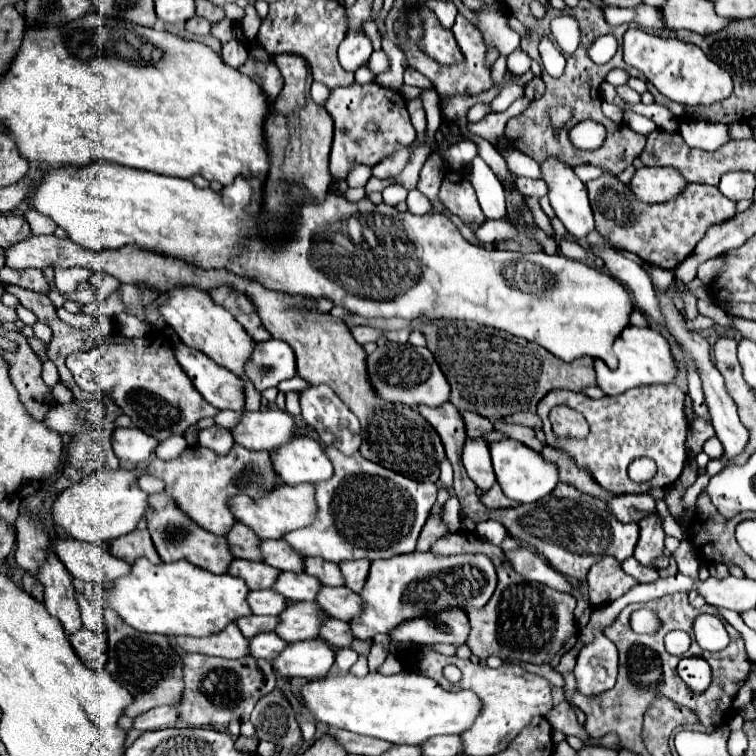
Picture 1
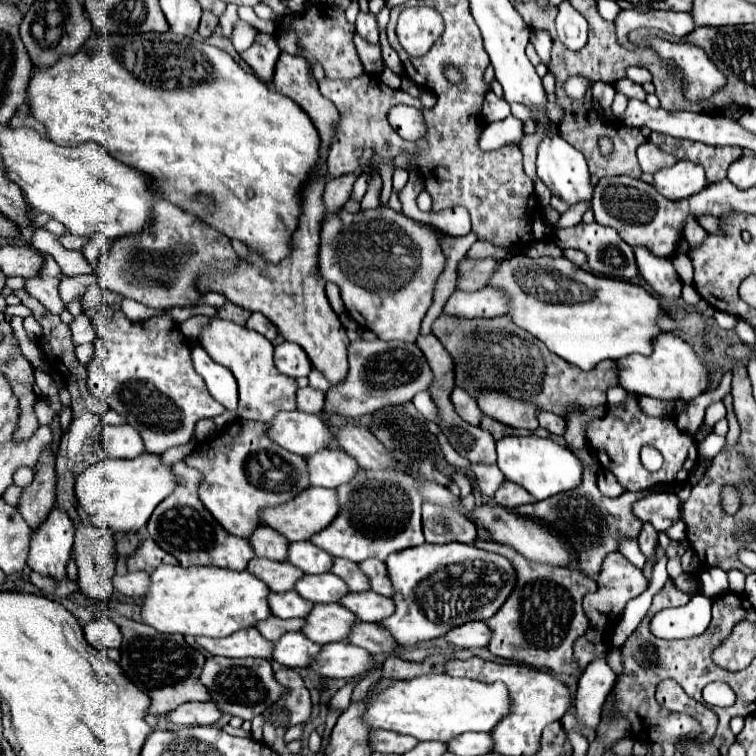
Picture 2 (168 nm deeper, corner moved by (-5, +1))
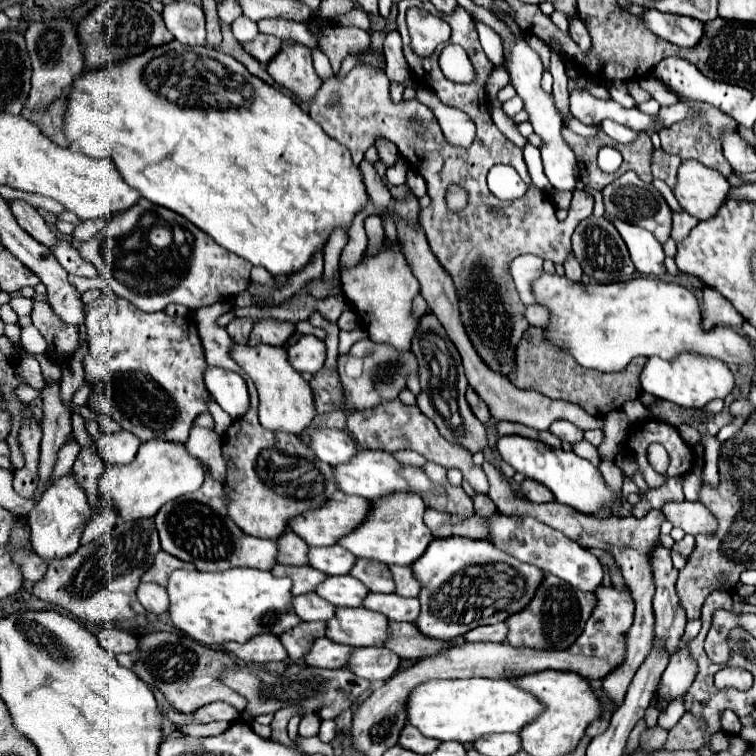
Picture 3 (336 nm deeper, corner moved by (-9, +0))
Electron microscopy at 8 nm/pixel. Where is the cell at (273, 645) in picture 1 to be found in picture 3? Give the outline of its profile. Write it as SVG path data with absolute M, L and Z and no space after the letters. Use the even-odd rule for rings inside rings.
M327 637L317 639L309 653L303 657L303 663L307 667L321 667L321 669L339 669L345 665L347 657L349 657L349 645L339 645L329 641Z

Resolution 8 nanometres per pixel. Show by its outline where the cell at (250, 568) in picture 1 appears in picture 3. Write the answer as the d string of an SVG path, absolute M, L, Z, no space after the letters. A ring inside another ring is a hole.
M279 563L271 569L271 575L289 577L293 581L293 589L291 589L293 595L303 595L303 593L313 591L327 577L327 575L323 575L321 571L317 571L309 565L291 567L291 565L279 565Z

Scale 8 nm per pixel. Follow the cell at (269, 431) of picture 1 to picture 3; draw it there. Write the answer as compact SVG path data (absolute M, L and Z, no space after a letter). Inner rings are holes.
M311 429L309 441L305 445L317 455L317 459L333 467L339 463L347 463L357 453L353 439L347 435L347 431L341 429Z

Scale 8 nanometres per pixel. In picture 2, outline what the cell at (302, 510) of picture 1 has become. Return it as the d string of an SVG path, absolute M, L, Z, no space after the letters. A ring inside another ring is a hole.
M309 488L305 494L299 494L293 502L287 502L281 508L269 508L261 512L261 520L263 524L279 530L285 538L293 540L309 540L313 538L317 532L321 532L321 528L327 528L333 518L339 512L339 504L337 504L337 490L329 490L329 488Z

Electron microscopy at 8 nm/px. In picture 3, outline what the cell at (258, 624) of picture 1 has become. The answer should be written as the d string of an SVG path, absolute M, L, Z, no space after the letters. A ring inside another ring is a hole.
M303 621L291 631L279 635L279 639L291 659L301 659L301 655L309 651L311 643L323 635L325 635L325 621L311 621L311 623Z

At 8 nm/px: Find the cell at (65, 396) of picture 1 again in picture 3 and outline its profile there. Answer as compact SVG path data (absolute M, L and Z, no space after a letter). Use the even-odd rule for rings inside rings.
M71 439L71 441L67 441L67 443L61 447L59 459L57 459L57 465L55 465L55 471L53 471L53 477L55 477L55 479L59 479L59 477L63 477L65 473L71 471L79 449L81 449L81 447L79 447L77 439Z

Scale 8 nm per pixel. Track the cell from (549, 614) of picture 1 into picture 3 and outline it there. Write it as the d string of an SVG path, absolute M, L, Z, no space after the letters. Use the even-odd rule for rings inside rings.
M545 573L541 585L535 591L535 597L529 601L525 611L519 611L517 615L505 619L505 625L509 627L507 643L513 647L531 647L539 651L569 649L581 635L593 605L595 605L595 593L577 591L563 579Z

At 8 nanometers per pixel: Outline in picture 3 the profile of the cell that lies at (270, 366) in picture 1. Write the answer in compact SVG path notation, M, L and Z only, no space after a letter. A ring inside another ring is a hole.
M303 335L287 349L289 363L299 373L317 373L325 361L325 343L313 335Z

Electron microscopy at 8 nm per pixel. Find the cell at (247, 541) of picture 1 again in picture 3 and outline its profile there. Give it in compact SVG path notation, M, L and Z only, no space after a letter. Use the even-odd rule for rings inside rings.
M287 529L277 539L277 563L281 565L307 565L307 549L309 545L297 537L291 529Z

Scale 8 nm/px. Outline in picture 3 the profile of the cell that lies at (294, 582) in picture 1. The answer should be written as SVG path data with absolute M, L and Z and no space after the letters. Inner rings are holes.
M337 575L327 577L321 585L317 585L315 593L335 607L361 607L369 589L351 575Z

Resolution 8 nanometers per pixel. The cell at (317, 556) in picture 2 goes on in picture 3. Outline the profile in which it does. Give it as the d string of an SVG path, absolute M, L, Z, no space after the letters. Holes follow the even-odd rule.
M337 545L311 547L307 557L309 557L309 565L313 569L319 569L325 575L345 575L351 571L355 563L355 557Z

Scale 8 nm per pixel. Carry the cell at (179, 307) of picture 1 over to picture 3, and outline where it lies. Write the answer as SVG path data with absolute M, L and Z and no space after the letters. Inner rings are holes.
M233 343L231 357L255 383L255 389L259 393L259 421L263 427L271 431L287 431L299 435L313 421L315 407L311 387L297 371L293 371L293 367L287 361L287 351L283 347L263 343L251 347Z

